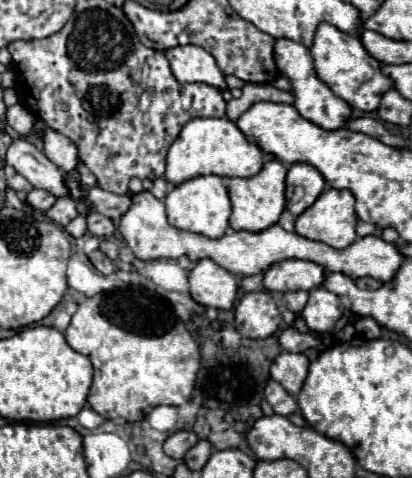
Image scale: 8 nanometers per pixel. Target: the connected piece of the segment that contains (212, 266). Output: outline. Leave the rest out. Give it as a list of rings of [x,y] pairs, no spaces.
[[[209,258],[199,260],[189,272],[189,286],[189,294],[197,304],[217,310],[231,310],[239,288],[237,278]]]

